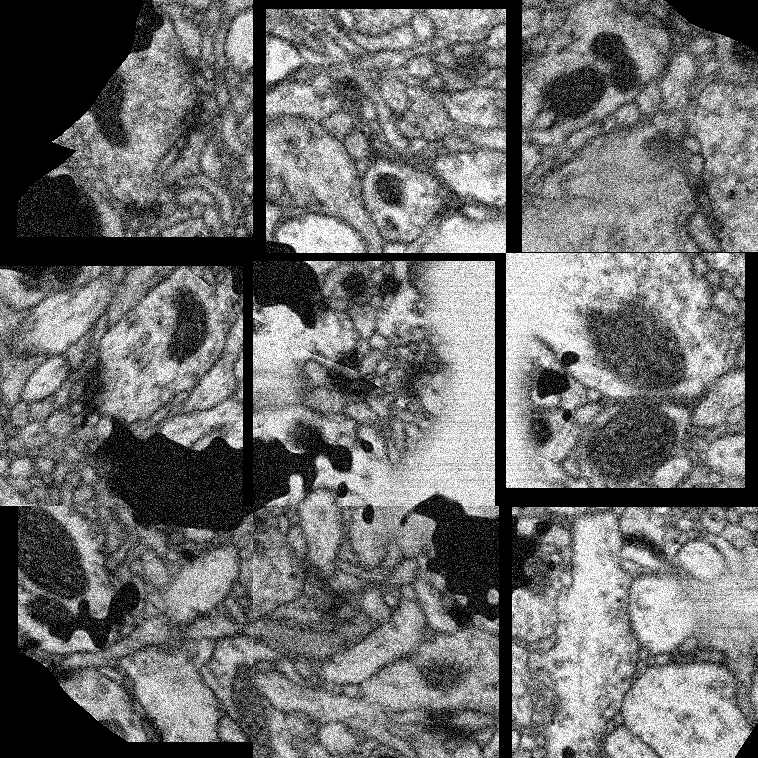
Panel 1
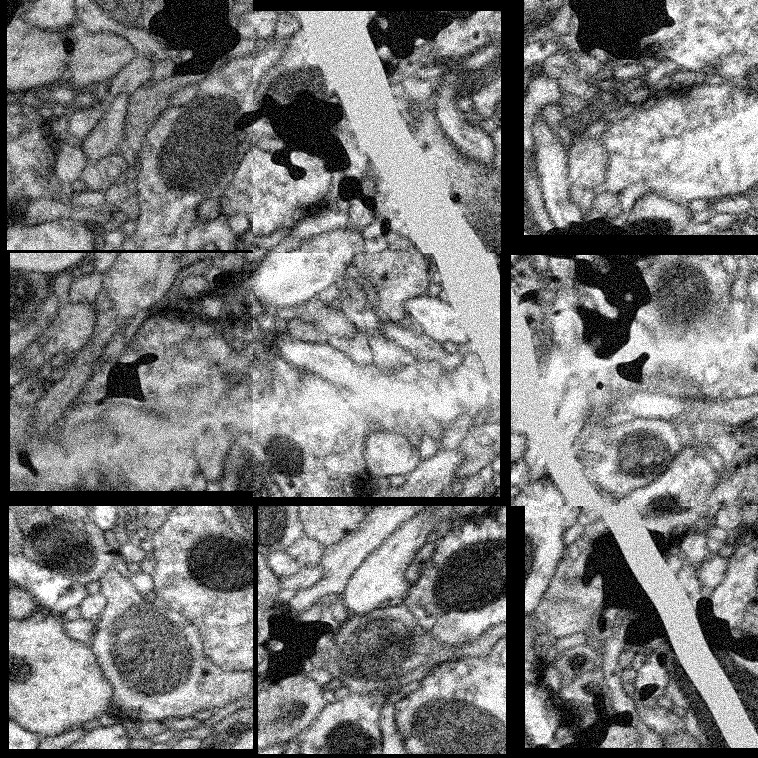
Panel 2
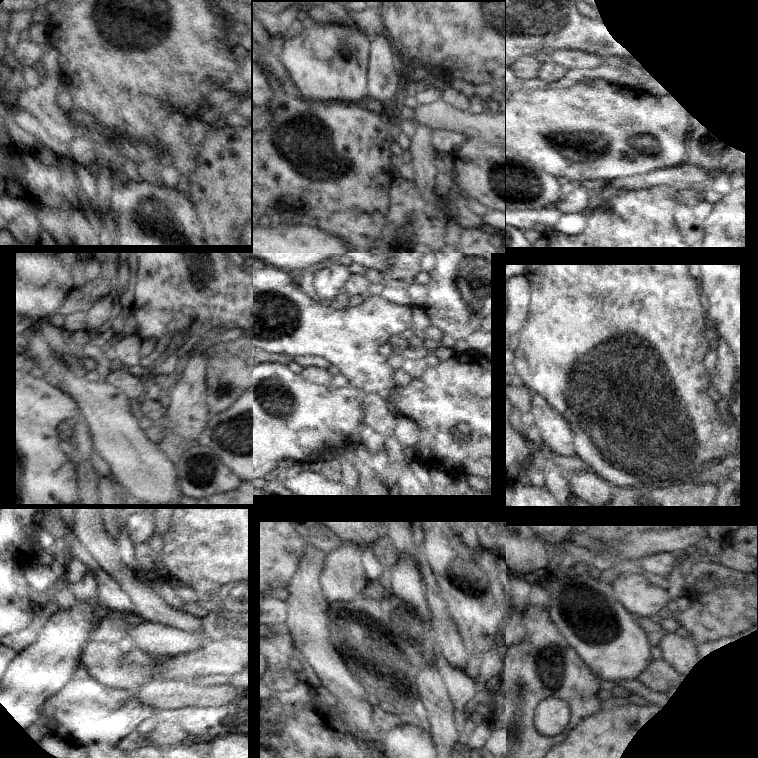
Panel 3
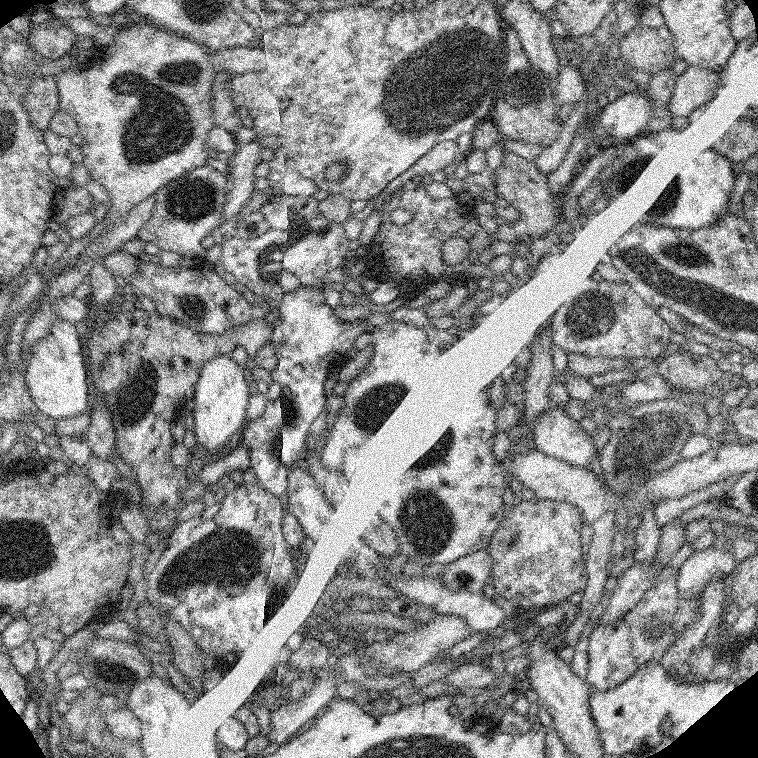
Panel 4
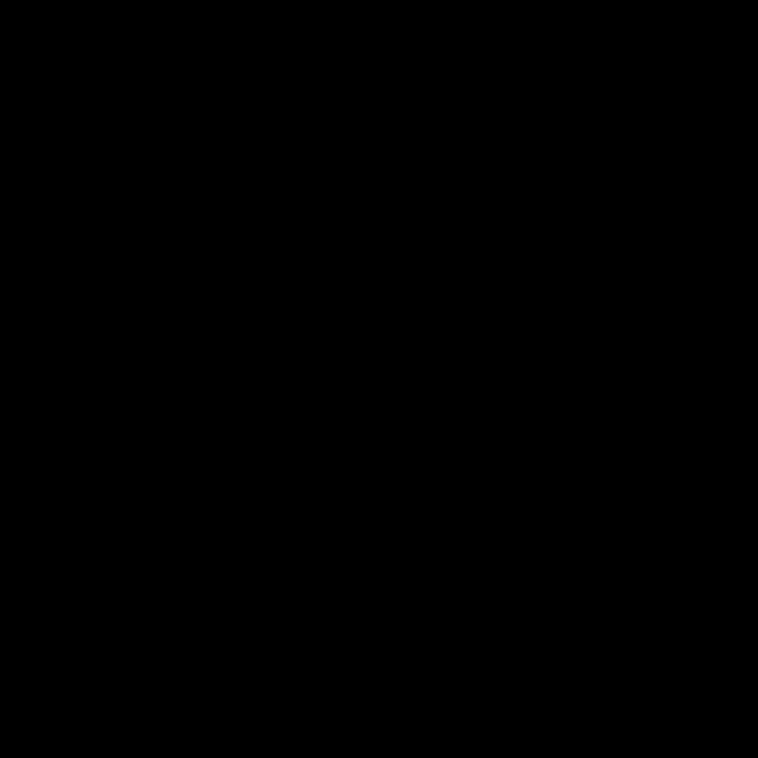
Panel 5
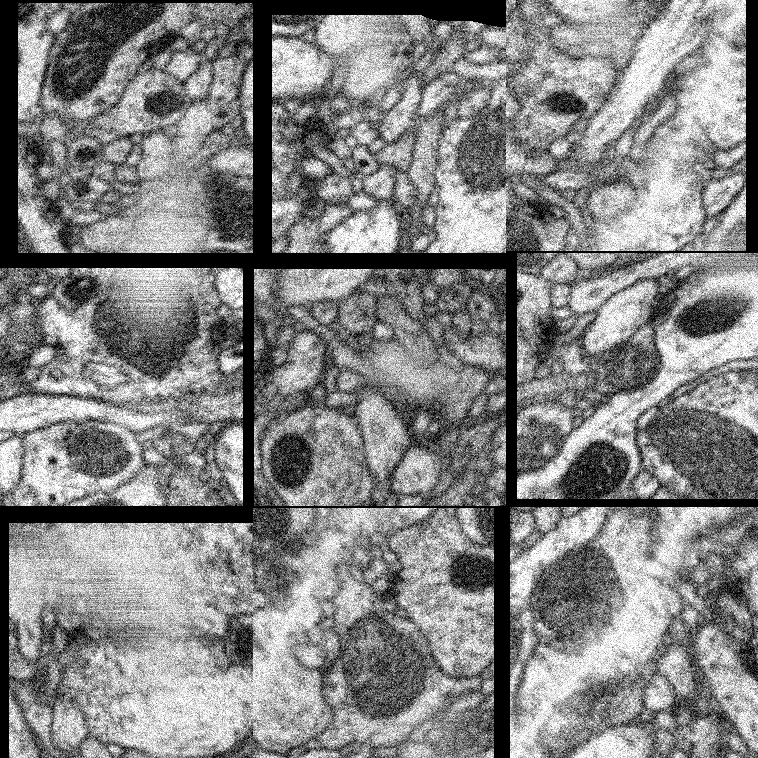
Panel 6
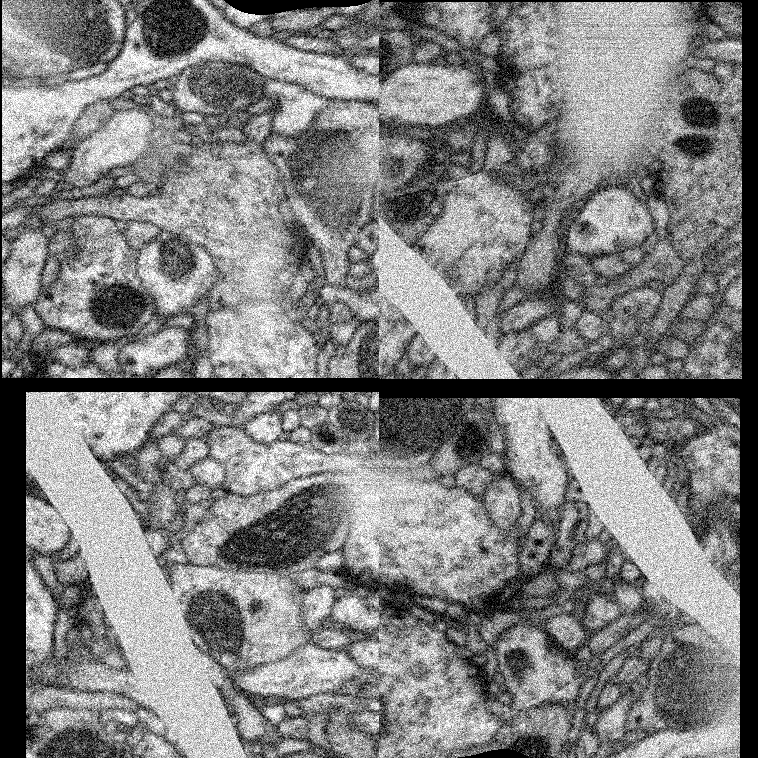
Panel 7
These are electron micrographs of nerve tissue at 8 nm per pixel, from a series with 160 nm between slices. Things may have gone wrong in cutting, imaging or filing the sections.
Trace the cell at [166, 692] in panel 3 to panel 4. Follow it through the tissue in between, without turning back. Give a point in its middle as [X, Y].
[695, 573]

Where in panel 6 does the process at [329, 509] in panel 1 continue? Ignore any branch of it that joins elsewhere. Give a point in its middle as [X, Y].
[385, 437]

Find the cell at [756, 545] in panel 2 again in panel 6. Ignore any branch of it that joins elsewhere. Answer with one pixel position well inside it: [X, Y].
[209, 114]

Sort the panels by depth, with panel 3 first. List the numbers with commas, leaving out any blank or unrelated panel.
3, 4, 1, 7, 6, 2

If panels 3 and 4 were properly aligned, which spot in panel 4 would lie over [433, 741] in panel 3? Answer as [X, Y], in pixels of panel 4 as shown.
[734, 398]

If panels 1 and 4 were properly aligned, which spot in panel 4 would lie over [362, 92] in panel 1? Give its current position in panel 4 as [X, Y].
[97, 290]

